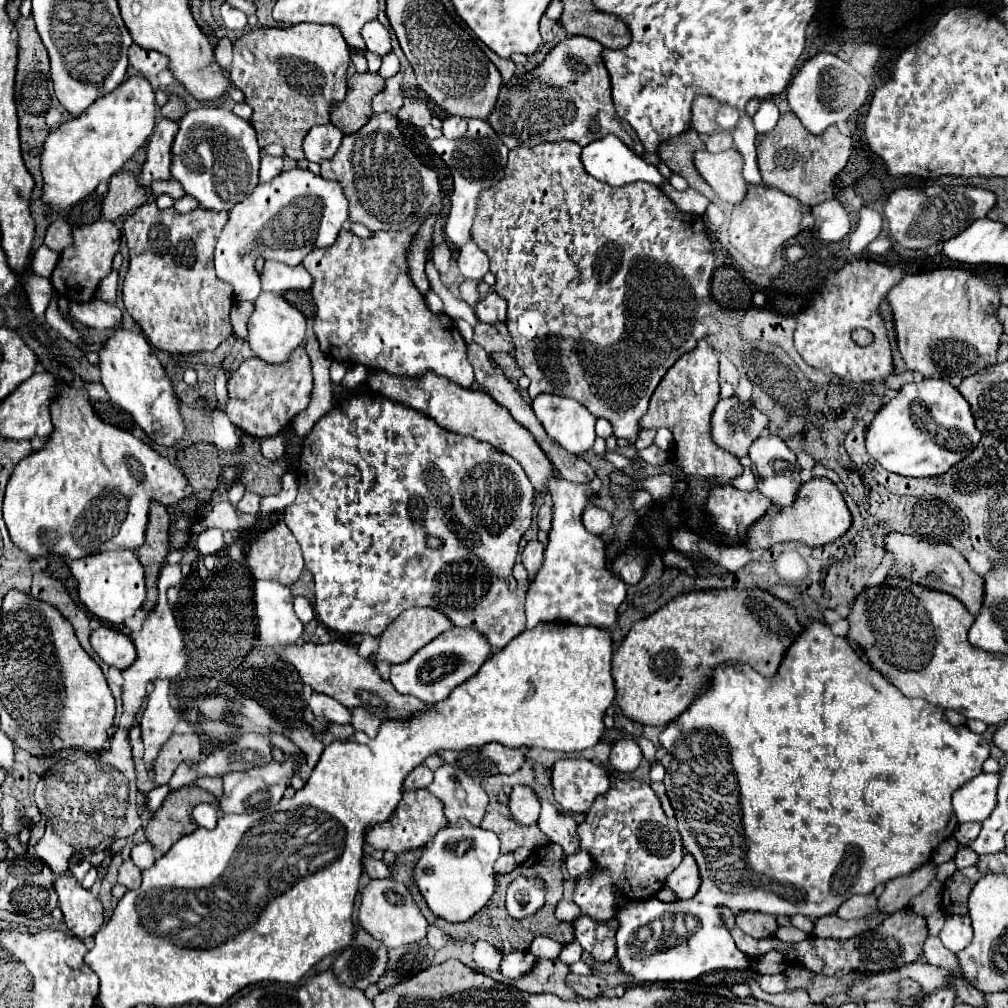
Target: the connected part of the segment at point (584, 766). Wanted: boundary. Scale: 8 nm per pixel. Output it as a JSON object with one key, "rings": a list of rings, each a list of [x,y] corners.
{"rings":[[[566,758],[552,766],[554,798],[568,814],[586,814],[594,798],[608,792],[610,784],[608,770],[584,758]]]}

